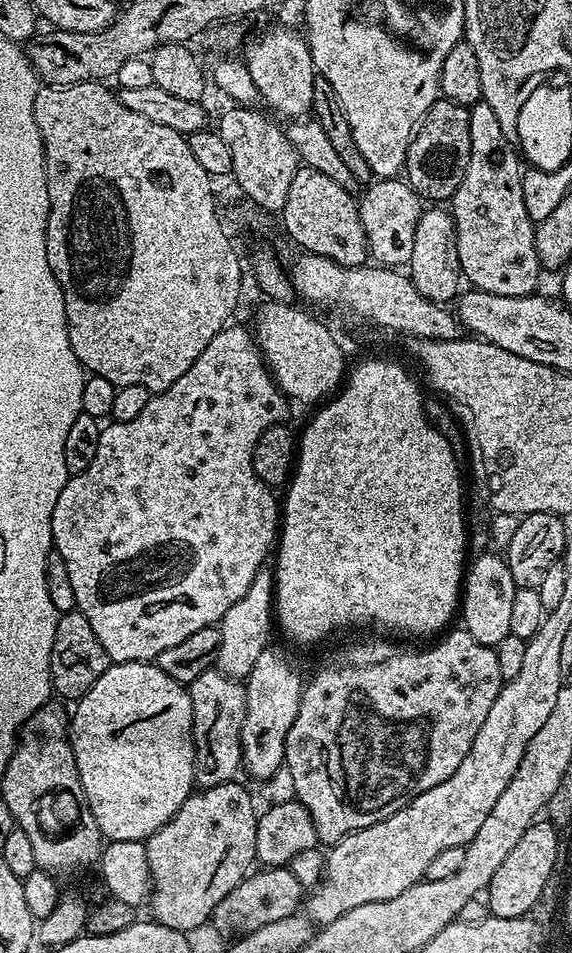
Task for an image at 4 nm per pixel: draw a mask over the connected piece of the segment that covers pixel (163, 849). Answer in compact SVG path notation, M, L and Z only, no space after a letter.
M229 782L193 791L192 795L186 798L186 802L182 802L174 816L148 837L144 846L152 879L151 919L157 924L170 926L185 934L191 933L191 928L207 925L218 902L222 902L222 898L226 898L226 894L230 894L234 886L241 884L257 863L257 819L258 808L252 805L251 794L240 785L240 782Z

